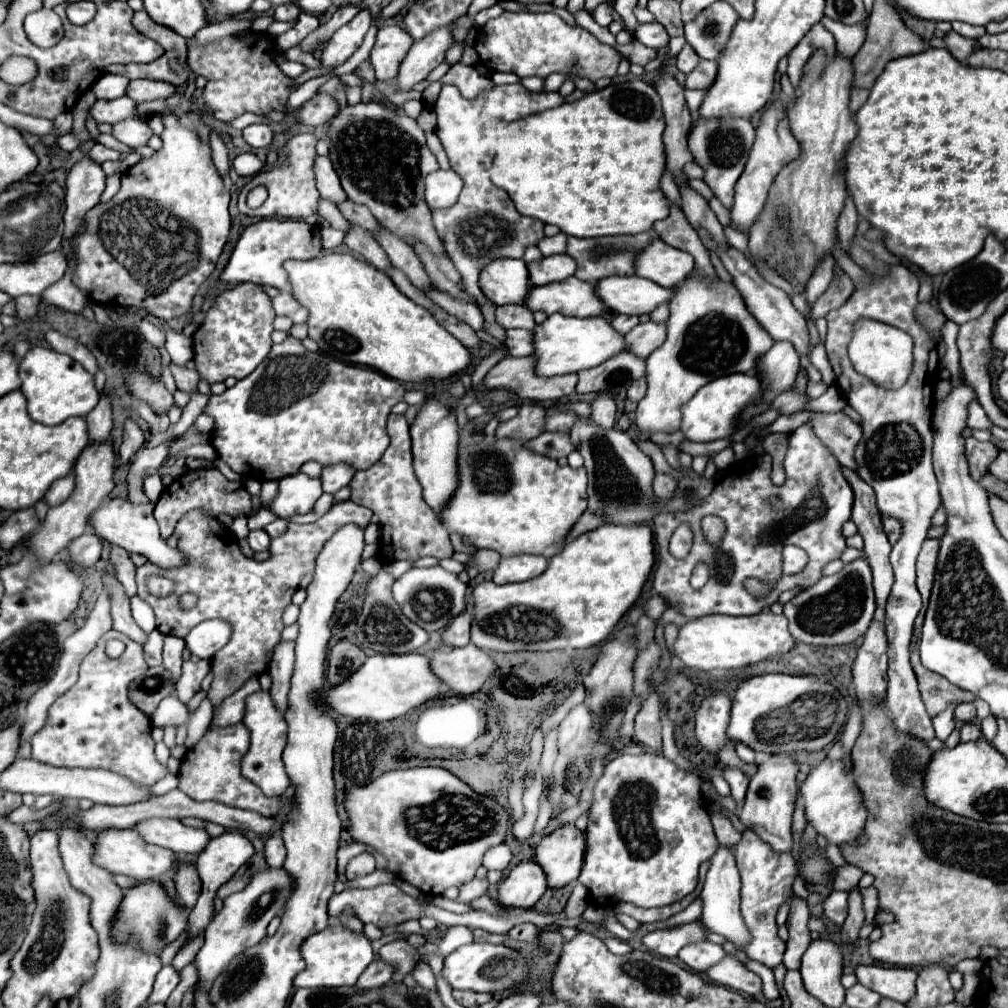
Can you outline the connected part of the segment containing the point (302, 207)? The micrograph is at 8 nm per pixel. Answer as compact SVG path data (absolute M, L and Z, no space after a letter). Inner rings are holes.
M294 134L286 140L286 164L282 166L274 166L270 170L258 172L240 192L238 198L238 210L242 214L248 216L256 216L256 218L290 218L290 220L302 220L306 216L312 216L318 212L318 202L320 202L320 194L316 190L316 180L314 180L314 160L316 160L316 142L318 138L314 134ZM254 186L266 186L268 190L268 200L260 206L260 208L248 208L246 204L246 194L254 188Z

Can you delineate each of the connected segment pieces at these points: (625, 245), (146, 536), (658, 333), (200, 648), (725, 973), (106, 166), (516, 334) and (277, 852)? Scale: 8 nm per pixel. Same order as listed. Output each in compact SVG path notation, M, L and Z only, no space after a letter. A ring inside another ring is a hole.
M648 230L646 234L638 234L638 236L604 236L604 238L568 238L568 246L566 246L566 254L572 256L578 264L574 276L630 276L634 274L632 262L636 258L636 254L646 246L646 242L650 242L650 238L656 238L654 230Z
M110 498L106 504L102 504L98 510L94 510L88 518L88 526L94 530L94 534L98 534L100 538L108 540L110 544L116 544L128 552L138 552L144 554L150 562L162 566L162 568L170 568L170 566L178 566L184 562L184 556L178 552L178 548L168 548L166 540L160 538L158 532L158 524L152 516L154 504L144 504L144 506L134 506L128 500L122 498Z
M648 320L638 324L634 330L626 334L626 342L630 344L630 352L646 358L652 350L656 350L666 340L666 322Z
M214 618L214 620L206 620L194 626L192 632L184 640L194 656L210 660L220 648L228 644L230 636L232 636L230 622Z
M734 956L724 958L720 964L706 970L706 974L716 984L728 986L732 990L738 990L738 992L744 992L744 994L750 994L750 996L762 994L762 982L760 982L758 974L746 970L742 966L742 962L738 962Z
M131 153L129 154L125 159L118 160L118 161L106 161L101 166L104 170L107 177L113 175L116 172L123 173L128 168L136 164L138 161L140 161L142 157L137 153Z
M508 330L506 348L510 356L530 356L534 354L534 332L532 330Z
M274 834L266 840L264 844L264 856L266 856L266 862L270 866L282 866L284 858L286 858L286 848L284 848L284 842L280 838L280 834Z

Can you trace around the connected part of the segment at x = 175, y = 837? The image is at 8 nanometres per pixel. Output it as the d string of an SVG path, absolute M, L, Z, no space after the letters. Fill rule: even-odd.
M148 818L138 822L134 830L148 844L168 848L176 854L198 854L210 840L206 830L188 828L174 818Z

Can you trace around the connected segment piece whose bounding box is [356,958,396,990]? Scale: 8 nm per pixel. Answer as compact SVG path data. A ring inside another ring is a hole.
M376 958L372 960L372 964L366 968L366 974L362 974L362 978L358 978L356 986L358 988L374 988L374 986L384 986L386 982L392 980L392 974L394 974L394 966L384 962L382 958Z

